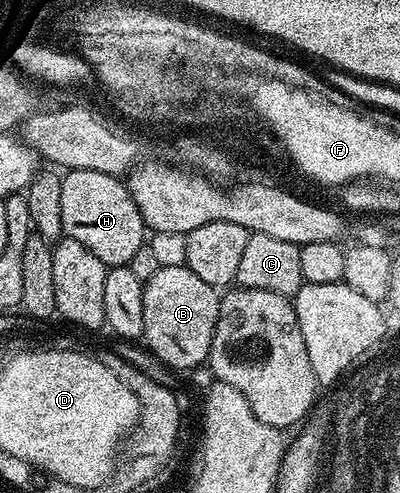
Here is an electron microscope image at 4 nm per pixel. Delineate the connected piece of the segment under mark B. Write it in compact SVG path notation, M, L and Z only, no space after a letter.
M164 266L155 271L153 277L145 280L143 291L143 340L155 357L174 369L191 371L201 366L208 357L217 319L220 316L219 290L198 277L193 270L182 266Z

